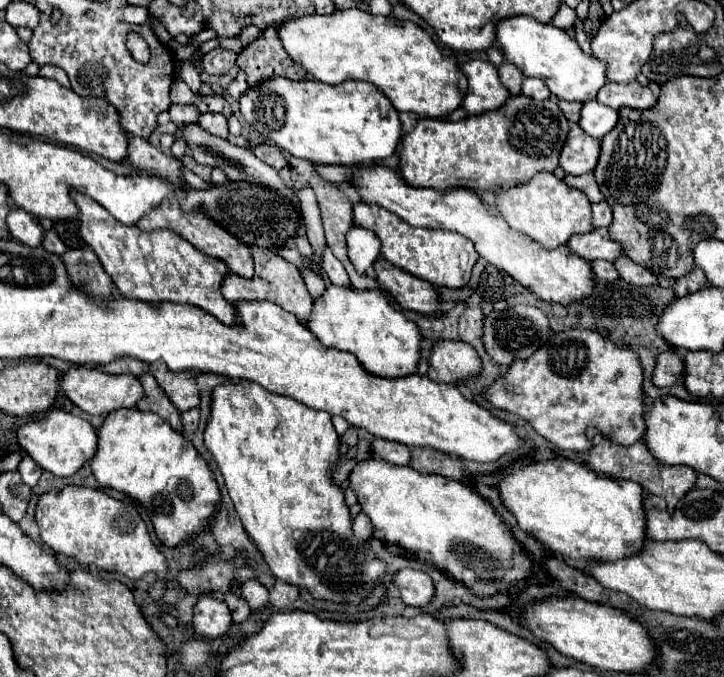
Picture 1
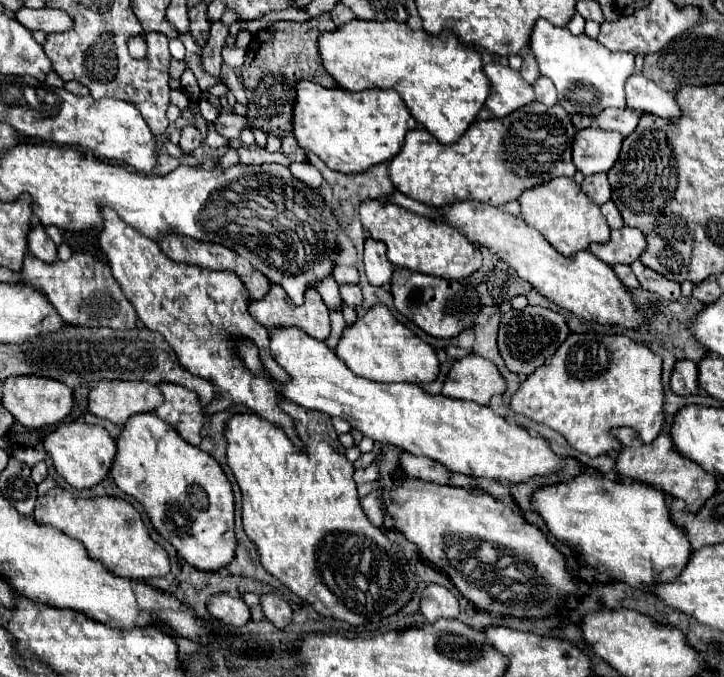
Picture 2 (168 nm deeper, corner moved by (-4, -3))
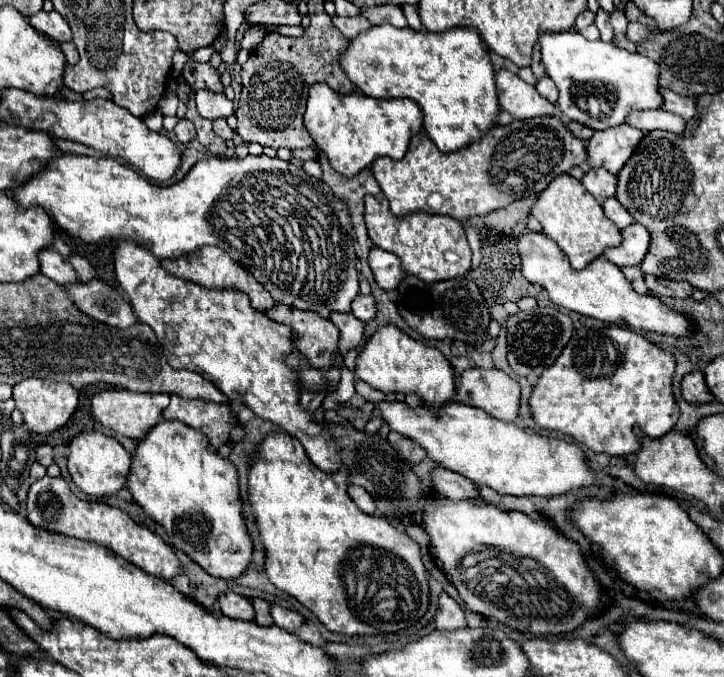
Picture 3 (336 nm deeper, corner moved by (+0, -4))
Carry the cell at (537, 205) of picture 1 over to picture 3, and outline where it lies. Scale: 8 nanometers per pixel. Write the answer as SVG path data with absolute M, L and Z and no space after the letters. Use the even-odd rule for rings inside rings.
M557 175L549 187L539 193L531 207L531 215L541 223L543 233L551 237L565 255L569 255L575 269L583 269L607 247L617 247L621 243L621 231L605 217L601 205L585 191L581 181L571 175Z

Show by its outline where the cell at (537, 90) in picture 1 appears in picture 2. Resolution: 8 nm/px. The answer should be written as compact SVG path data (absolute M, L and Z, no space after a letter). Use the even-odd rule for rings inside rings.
M541 76L541 78L533 84L533 88L535 88L535 94L537 94L537 100L539 100L539 102L543 102L543 104L547 104L547 106L557 104L557 90L555 90L555 86L553 86L553 82L551 82L549 78Z

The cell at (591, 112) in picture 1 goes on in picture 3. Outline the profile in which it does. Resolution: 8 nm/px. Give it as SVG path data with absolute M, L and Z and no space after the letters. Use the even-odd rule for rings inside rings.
M649 109L649 111L633 111L625 119L627 125L637 127L641 131L653 131L653 129L665 129L673 133L683 133L685 121L673 113L665 113L663 109Z

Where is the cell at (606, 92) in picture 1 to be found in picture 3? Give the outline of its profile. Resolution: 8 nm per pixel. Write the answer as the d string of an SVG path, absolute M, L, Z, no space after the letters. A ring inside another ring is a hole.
M661 89L661 97L663 97L663 105L661 105L663 111L675 113L675 115L683 117L685 121L689 121L695 115L695 101L691 97L677 95L669 89Z

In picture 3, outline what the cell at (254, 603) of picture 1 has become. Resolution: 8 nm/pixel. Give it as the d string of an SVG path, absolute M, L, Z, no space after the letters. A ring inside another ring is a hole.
M271 605L271 617L273 617L273 623L285 631L293 631L301 625L303 617L297 613L297 611L291 611L291 609L285 609L281 605Z

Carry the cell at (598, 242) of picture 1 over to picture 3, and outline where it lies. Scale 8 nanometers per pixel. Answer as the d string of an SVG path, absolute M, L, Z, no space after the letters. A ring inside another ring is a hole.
M633 223L621 231L623 241L617 247L611 247L603 253L603 257L617 267L635 267L641 263L649 249L649 233L645 227Z

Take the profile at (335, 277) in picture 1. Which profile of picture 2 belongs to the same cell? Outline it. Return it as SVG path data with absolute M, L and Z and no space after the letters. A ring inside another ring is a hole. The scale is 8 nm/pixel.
M343 284L341 286L341 298L347 306L351 308L357 308L363 304L363 294L361 294L361 288L359 286L349 286L349 284Z

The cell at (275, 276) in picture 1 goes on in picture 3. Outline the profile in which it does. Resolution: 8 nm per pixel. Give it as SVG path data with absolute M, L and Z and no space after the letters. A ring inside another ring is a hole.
M275 303L271 309L267 309L265 315L293 329L295 351L305 355L305 359L309 359L315 367L329 369L331 353L339 341L339 329L329 319L323 319L315 311L287 307L285 303Z

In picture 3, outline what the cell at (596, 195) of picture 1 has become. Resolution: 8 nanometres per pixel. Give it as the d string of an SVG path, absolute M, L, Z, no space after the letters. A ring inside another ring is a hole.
M587 169L581 183L597 199L597 203L603 203L615 195L617 177L605 169Z

